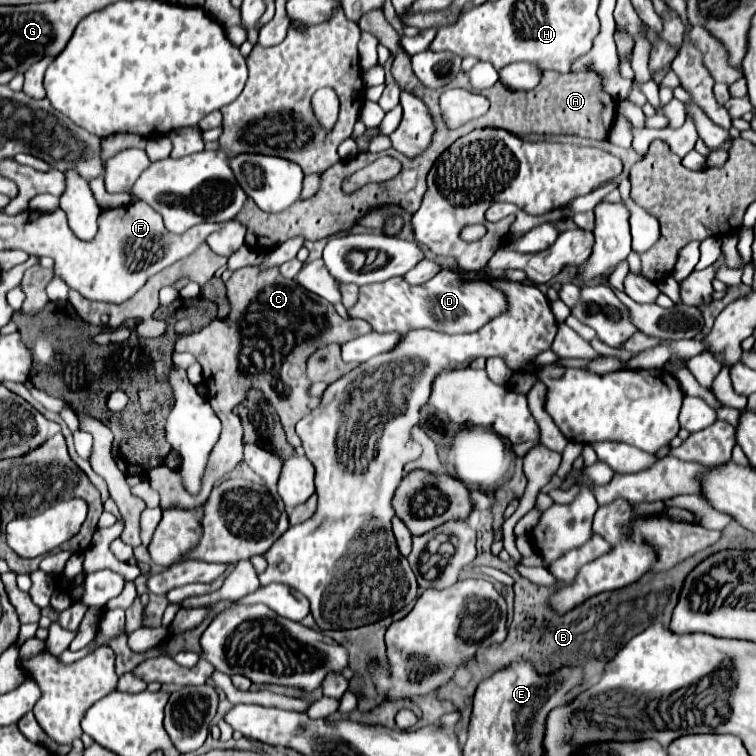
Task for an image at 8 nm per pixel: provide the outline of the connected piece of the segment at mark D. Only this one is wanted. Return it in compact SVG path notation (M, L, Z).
M443 270L425 284L411 286L403 278L389 278L379 284L361 286L357 304L349 310L351 318L367 320L377 332L409 332L415 328L433 328L447 334L475 332L483 324L509 308L503 290L487 280L463 280L453 270Z

